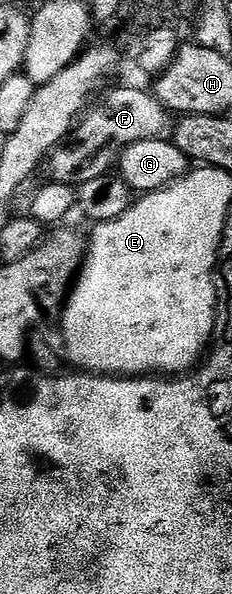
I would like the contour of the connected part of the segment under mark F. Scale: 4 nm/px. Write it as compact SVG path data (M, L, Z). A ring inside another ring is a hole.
M116 88L113 92L107 92L99 97L101 100L97 108L89 107L83 113L82 119L75 125L70 143L51 153L46 164L46 172L48 168L49 174L52 175L49 176L51 183L76 188L94 178L109 175L124 149L134 146L134 142L159 140L169 131L170 113L151 91Z

